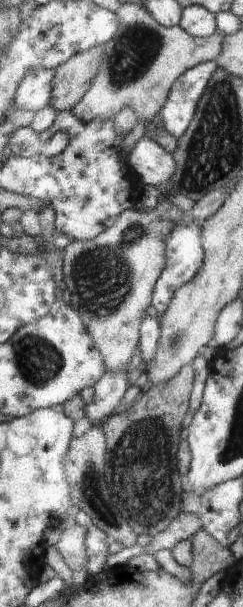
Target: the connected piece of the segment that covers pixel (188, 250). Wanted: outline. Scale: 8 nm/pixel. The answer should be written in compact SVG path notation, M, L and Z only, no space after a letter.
M180 223L167 241L167 268L155 289L153 305L162 317L171 307L180 288L195 279L204 267L207 250L204 247L203 229L196 223Z

